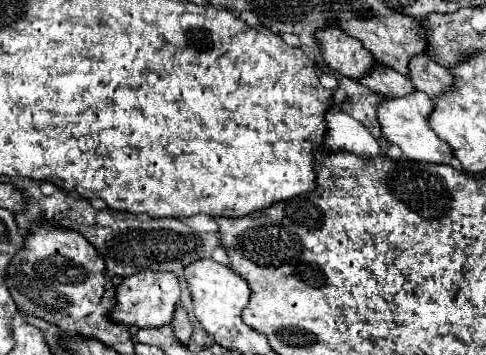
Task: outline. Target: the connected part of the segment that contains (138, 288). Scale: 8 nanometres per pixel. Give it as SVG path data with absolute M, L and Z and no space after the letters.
M135 272L125 276L121 284L115 286L115 306L109 312L109 318L115 324L127 324L135 328L165 326L173 318L173 310L179 304L179 294L179 280L171 272Z

